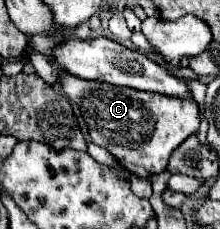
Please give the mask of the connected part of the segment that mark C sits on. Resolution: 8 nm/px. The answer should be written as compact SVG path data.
M61 73L61 83L67 97L79 105L89 127L91 141L105 147L125 171L137 177L149 179L163 173L173 149L179 147L189 135L197 133L201 123L199 105L193 97L181 99L107 83L79 81L77 77L67 77L67 73Z

